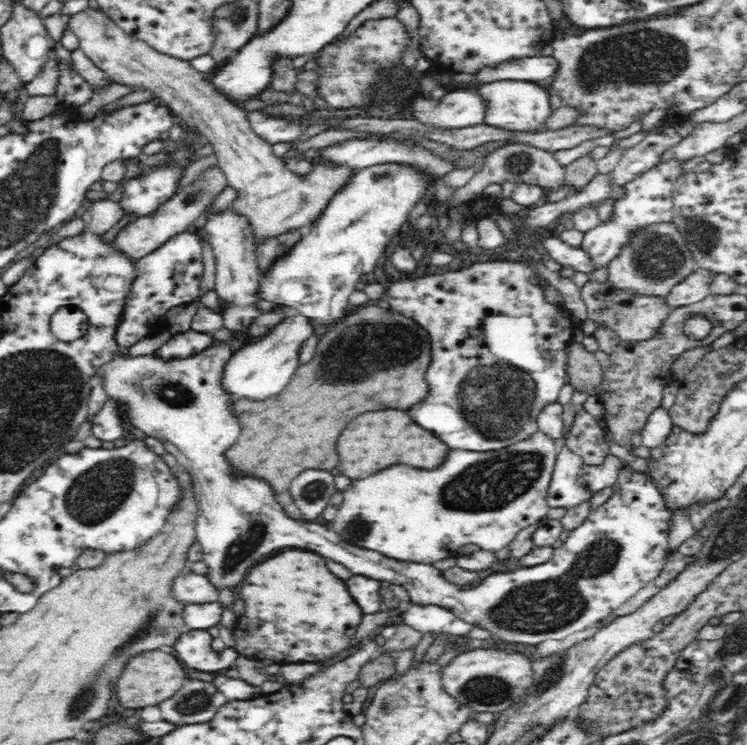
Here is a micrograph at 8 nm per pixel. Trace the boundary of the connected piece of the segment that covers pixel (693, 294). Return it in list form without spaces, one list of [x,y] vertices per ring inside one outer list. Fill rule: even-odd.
[[[698,267],[669,291],[666,296],[669,304],[676,309],[708,298],[712,295],[712,284],[716,276],[712,270]]]

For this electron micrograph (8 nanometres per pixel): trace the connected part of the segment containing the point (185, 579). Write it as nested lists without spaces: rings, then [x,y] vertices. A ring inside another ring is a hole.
[[[188,567],[173,578],[169,586],[169,596],[181,607],[219,600],[216,585],[210,581],[208,574],[196,574]]]

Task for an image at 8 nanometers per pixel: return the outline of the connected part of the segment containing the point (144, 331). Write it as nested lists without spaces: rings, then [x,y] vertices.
[[[184,233],[174,236],[158,251],[139,258],[139,278],[127,300],[126,315],[116,332],[116,340],[124,349],[136,344],[163,327],[167,311],[190,303],[199,294],[203,276],[202,238],[198,234]]]

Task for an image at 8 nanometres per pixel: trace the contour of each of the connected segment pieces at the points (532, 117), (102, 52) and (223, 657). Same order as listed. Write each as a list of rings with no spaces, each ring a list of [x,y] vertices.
[[[523,80],[492,81],[484,83],[476,91],[480,91],[490,101],[486,123],[514,132],[538,133],[550,129],[548,120],[555,111],[552,110],[550,93],[538,82],[533,83]]]
[[[84,10],[68,18],[68,25],[78,35],[79,47],[88,58],[116,82],[150,90],[164,100],[171,112],[178,114],[190,127],[196,127],[210,141],[217,164],[228,177],[236,199],[229,212],[245,220],[254,246],[260,246],[278,236],[312,228],[324,214],[336,194],[340,194],[359,169],[352,165],[318,160],[305,173],[297,173],[272,153],[264,137],[256,134],[248,113],[225,102],[209,86],[208,76],[193,69],[189,61],[166,56],[124,32],[102,11]]]
[[[188,630],[176,638],[172,645],[184,666],[215,674],[234,665],[240,654],[235,647],[228,647],[222,653],[217,653],[212,649],[212,639],[208,630]]]

